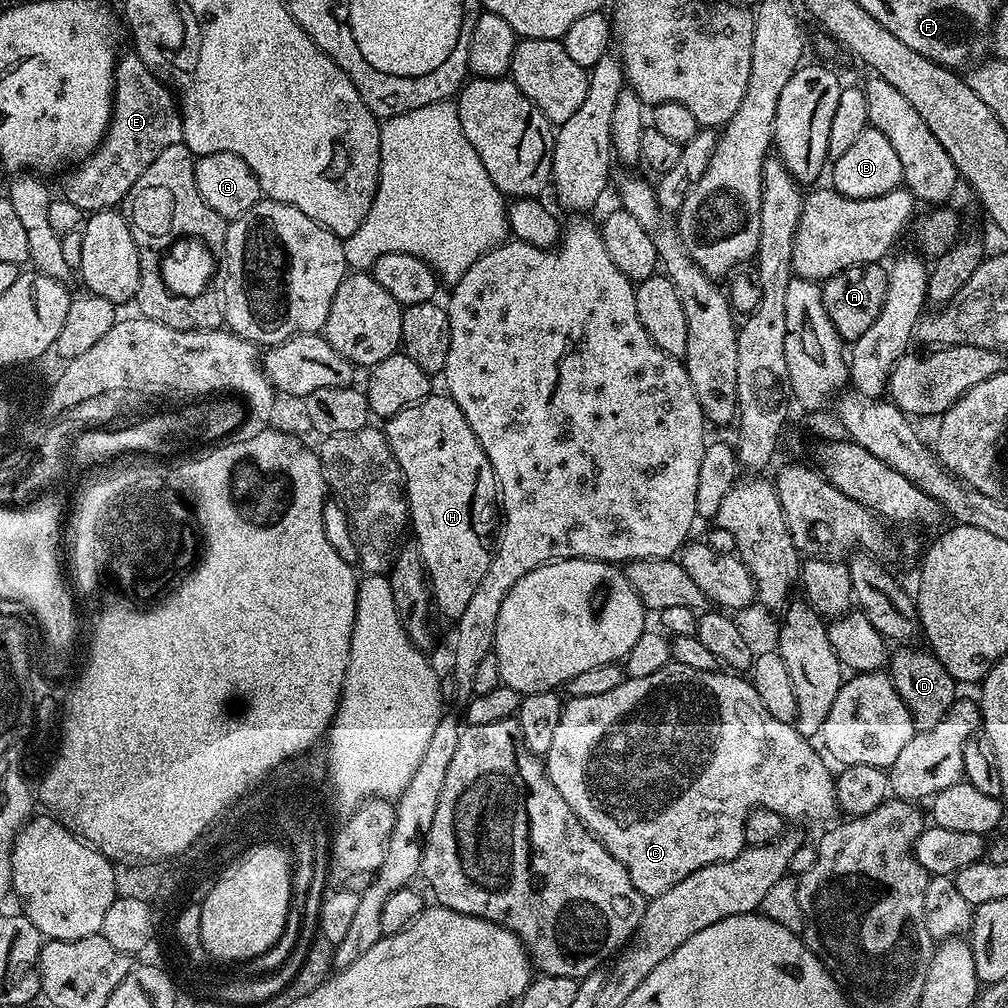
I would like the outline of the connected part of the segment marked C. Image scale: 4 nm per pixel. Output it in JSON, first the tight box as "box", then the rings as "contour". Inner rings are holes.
{"box":[546,662,837,898],"contour":[[[669,662],[664,668],[644,678],[625,678],[607,694],[598,694],[595,698],[569,699],[558,718],[554,739],[550,742],[546,771],[558,794],[566,798],[570,810],[574,810],[574,814],[578,814],[578,818],[596,835],[602,846],[606,846],[606,850],[610,850],[610,854],[614,854],[614,858],[622,862],[622,866],[630,874],[630,882],[634,882],[638,891],[645,898],[651,898],[658,894],[666,894],[670,886],[678,886],[682,878],[690,878],[690,874],[706,866],[733,860],[746,846],[744,827],[751,812],[760,809],[776,812],[788,822],[828,820],[832,815],[837,815],[834,772],[828,769],[829,761],[823,755],[820,757],[812,744],[815,743],[809,737],[803,736],[792,724],[778,722],[778,718],[770,718],[770,714],[766,714],[766,706],[762,706],[762,698],[758,698],[758,690],[754,690],[751,679],[740,674],[729,674],[724,670],[707,672]]]}

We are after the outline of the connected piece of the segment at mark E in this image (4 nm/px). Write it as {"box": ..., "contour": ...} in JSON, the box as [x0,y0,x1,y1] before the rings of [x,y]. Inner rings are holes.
{"box":[63,50,184,214],"contour":[[[128,50],[116,62],[116,88],[112,91],[112,120],[108,132],[95,150],[63,173],[63,199],[74,202],[74,206],[86,214],[123,205],[130,186],[146,174],[146,166],[150,166],[166,146],[179,144],[183,138],[184,117],[173,93],[135,51]]]}

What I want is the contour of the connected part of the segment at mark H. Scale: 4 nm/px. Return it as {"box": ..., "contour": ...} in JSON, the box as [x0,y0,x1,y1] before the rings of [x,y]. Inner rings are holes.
{"box":[382,394,498,622],"contour":[[[430,394],[414,406],[387,417],[388,425],[383,425],[382,431],[404,475],[410,532],[416,535],[414,543],[420,549],[428,574],[435,611],[441,612],[448,622],[455,622],[462,610],[466,610],[470,598],[474,598],[474,590],[492,561],[494,533],[498,528],[498,489],[490,458],[486,458],[486,450],[482,450],[474,430],[470,430],[470,422],[466,422],[451,396],[436,395]]]}

